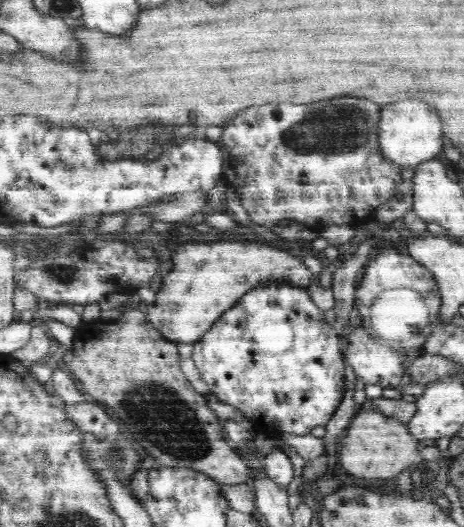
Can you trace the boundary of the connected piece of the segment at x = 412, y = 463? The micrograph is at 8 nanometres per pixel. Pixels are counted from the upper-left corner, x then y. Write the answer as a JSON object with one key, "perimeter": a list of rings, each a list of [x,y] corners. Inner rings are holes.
{"perimeter":[[[379,411],[360,412],[348,425],[348,434],[343,439],[340,449],[340,464],[347,474],[360,479],[377,481],[396,479],[405,474],[407,468],[420,467],[421,448],[405,423],[385,416]]]}

